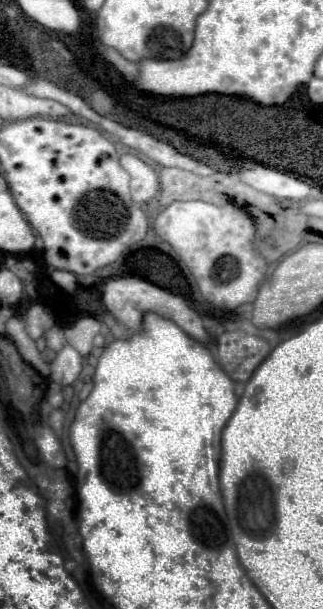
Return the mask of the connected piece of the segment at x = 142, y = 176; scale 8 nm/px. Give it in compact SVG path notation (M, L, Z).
M122 154L120 158L122 168L130 174L130 190L132 190L132 200L138 204L150 202L158 194L158 174L156 170L146 164L142 158L136 154Z

